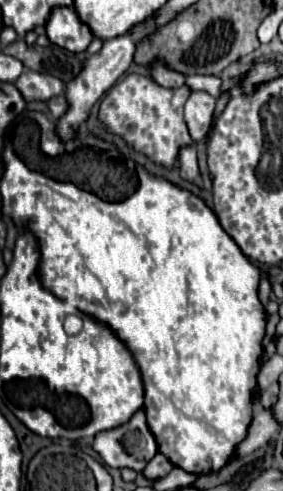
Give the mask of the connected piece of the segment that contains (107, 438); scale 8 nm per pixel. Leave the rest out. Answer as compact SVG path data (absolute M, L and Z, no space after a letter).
M139 409L127 425L97 433L93 439L93 449L113 469L127 467L133 471L143 471L157 453L157 443L147 429L143 409Z

